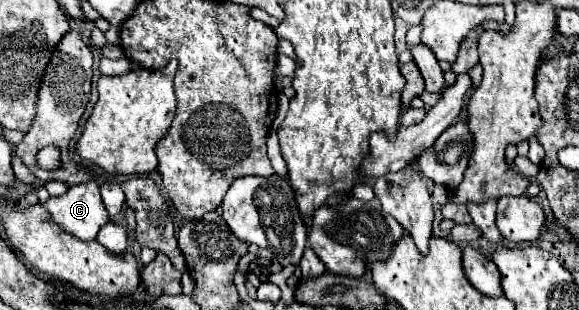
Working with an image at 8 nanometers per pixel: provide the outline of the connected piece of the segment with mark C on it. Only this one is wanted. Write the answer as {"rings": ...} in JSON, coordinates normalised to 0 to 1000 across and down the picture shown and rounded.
{"rings":[[[164,584],[119,603],[116,623],[102,635],[92,629],[67,661],[88,694],[85,719],[102,726],[112,752],[140,777],[164,771],[171,739],[188,719],[188,694]]]}

